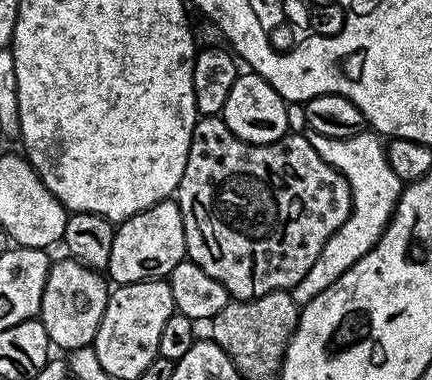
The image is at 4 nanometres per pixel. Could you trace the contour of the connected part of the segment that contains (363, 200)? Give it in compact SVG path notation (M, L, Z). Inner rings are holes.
M306 129L304 136L311 148L315 148L315 152L319 152L319 156L323 156L323 160L327 160L327 164L334 166L347 180L353 207L347 220L343 220L339 232L335 232L335 236L323 244L323 252L319 252L315 264L311 264L307 276L303 276L303 280L293 286L291 293L298 304L315 300L315 296L331 288L335 280L339 280L339 276L351 268L351 264L371 252L371 248L383 236L403 189L401 178L395 176L385 155L386 143L376 133L366 132L347 140L335 140L331 136L319 136L319 132Z

